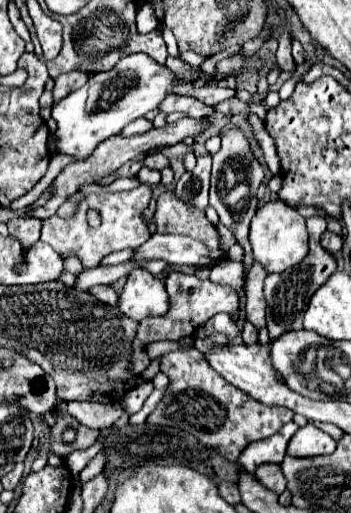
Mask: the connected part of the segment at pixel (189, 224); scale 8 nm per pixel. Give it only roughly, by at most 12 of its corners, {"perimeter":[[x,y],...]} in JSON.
{"perimeter":[[173,193],[157,199],[157,233],[179,233],[219,249],[219,233]]}

